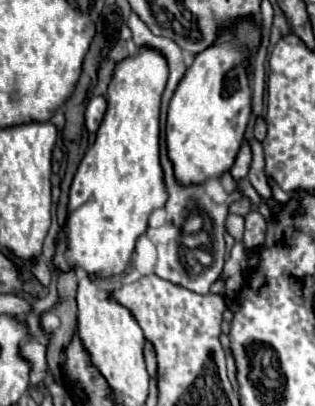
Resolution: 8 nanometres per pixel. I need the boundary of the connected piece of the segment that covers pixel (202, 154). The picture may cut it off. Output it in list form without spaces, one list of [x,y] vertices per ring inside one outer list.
[[[241,20],[231,30],[223,30],[211,48],[197,54],[185,78],[179,82],[169,102],[165,134],[175,178],[183,186],[205,184],[233,168],[251,120],[251,80],[247,68],[259,42],[261,26],[251,20]]]

